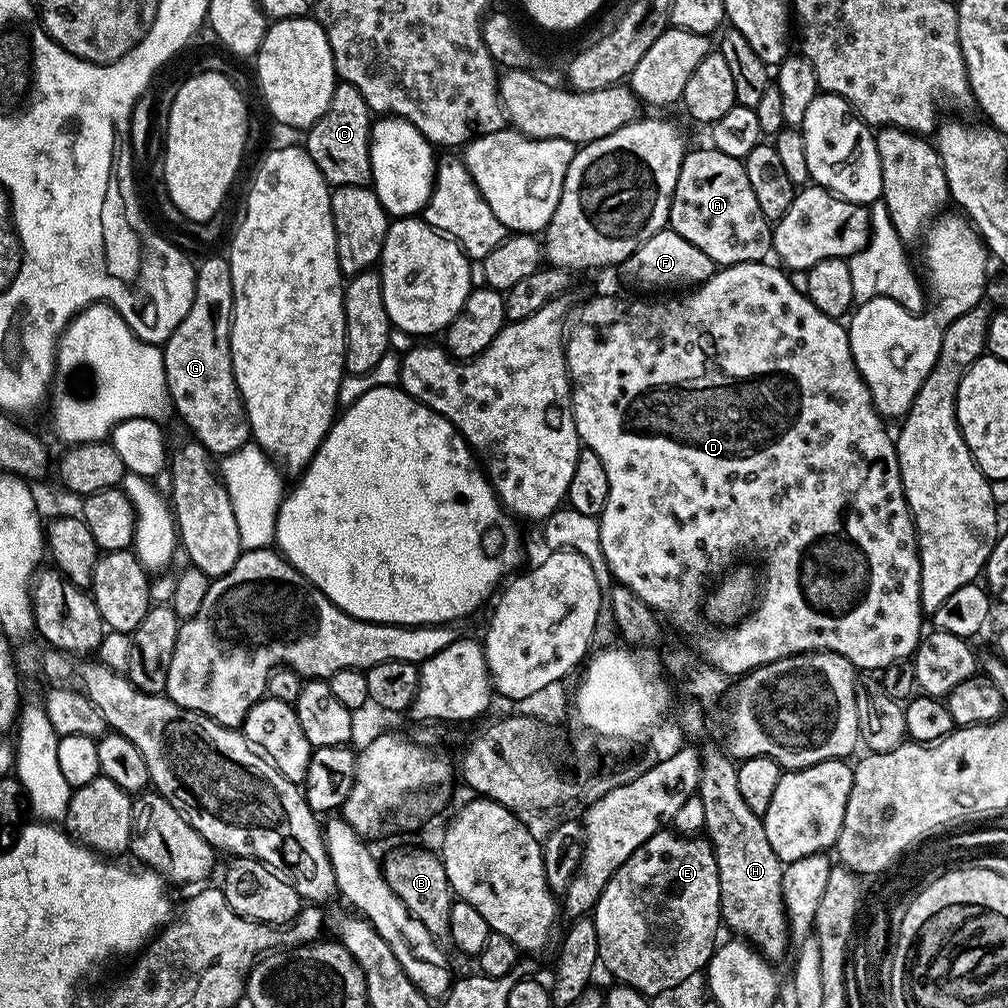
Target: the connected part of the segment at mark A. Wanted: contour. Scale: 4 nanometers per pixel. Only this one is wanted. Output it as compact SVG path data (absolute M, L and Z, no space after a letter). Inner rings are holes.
M713 146L685 151L670 202L667 227L682 234L686 242L694 242L694 246L698 246L698 250L702 250L702 254L718 266L755 264L772 252L773 225L762 214L762 206L758 206L758 197L750 186L750 178L746 178L743 159L720 153Z

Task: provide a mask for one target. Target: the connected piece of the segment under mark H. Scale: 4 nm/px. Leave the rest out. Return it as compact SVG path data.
M721 747L700 752L700 787L698 795L706 810L704 832L718 862L720 919L729 933L743 938L767 960L779 962L788 952L790 929L784 908L782 874L784 864L774 854L766 838L761 813L746 806L738 790L737 765Z

